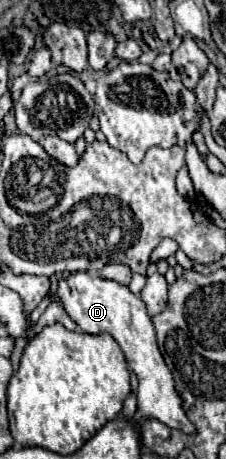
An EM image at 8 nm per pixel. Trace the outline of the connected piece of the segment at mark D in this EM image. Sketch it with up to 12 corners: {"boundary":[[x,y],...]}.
{"boundary":[[69,275],[65,311],[107,333],[139,379],[137,423],[197,433],[145,303],[115,281]]}

